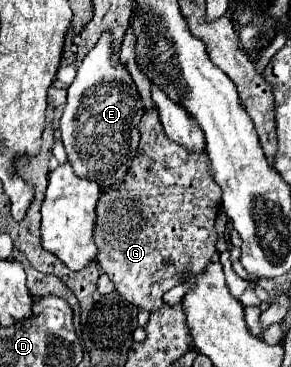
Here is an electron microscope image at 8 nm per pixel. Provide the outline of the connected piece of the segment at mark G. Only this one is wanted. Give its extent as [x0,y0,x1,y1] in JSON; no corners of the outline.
[95,110,221,312]

